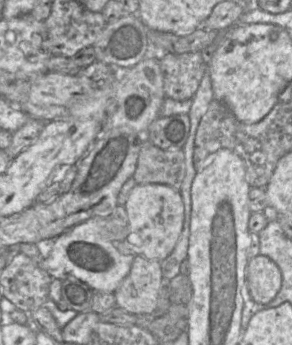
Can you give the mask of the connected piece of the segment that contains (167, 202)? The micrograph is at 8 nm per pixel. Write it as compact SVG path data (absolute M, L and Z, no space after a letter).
M136 184L124 205L128 215L128 235L114 246L123 254L164 260L176 246L184 224L184 203L179 190L163 184Z

